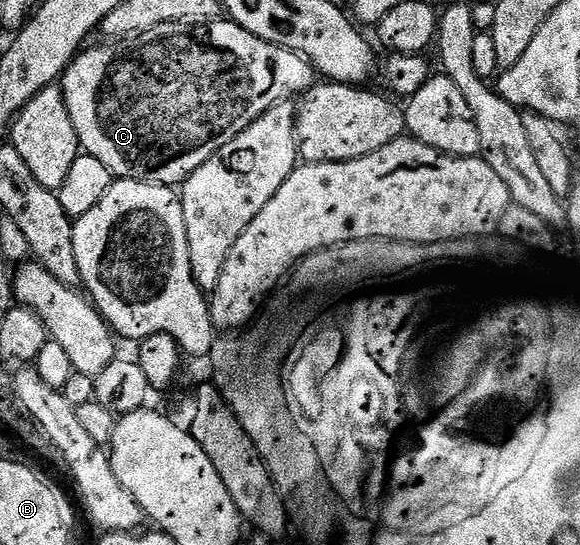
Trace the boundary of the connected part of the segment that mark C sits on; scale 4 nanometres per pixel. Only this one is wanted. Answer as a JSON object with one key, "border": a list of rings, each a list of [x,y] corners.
{"border":[[[212,18],[206,22],[158,24],[147,32],[138,33],[137,38],[132,39],[130,42],[116,44],[119,44],[116,48],[111,44],[107,44],[104,48],[91,48],[88,52],[86,50],[80,51],[75,59],[67,65],[61,77],[61,87],[65,98],[65,106],[69,110],[73,122],[73,130],[77,130],[80,149],[86,155],[97,158],[97,162],[105,162],[105,166],[111,171],[112,177],[120,180],[146,180],[168,186],[182,185],[187,176],[201,162],[205,162],[215,153],[215,143],[222,141],[228,134],[234,133],[248,117],[260,116],[269,111],[274,104],[291,98],[287,96],[293,95],[294,92],[296,94],[305,93],[310,88],[314,88],[317,83],[317,69],[302,53],[295,52],[292,48],[281,48],[278,44],[265,42],[261,38],[249,34],[249,30],[245,30],[230,18]]]}

